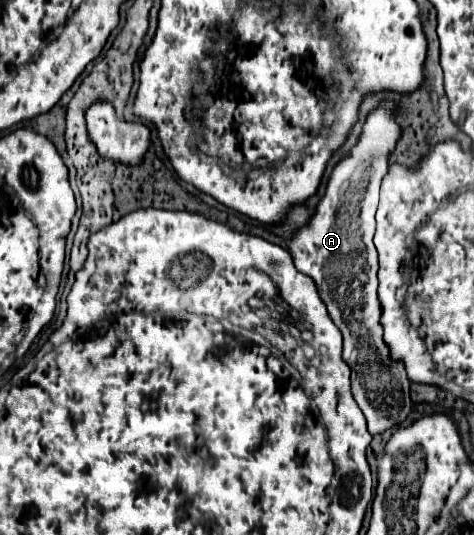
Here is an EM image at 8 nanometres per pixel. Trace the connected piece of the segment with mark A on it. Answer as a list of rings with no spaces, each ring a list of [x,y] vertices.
[[[383,100],[371,110],[357,144],[333,166],[325,196],[319,200],[313,216],[305,226],[297,228],[287,242],[295,268],[313,278],[331,320],[343,334],[343,360],[351,368],[353,396],[367,418],[371,436],[377,436],[395,424],[403,424],[411,412],[405,368],[401,362],[389,358],[389,350],[381,338],[381,308],[377,302],[379,266],[377,250],[373,246],[379,184],[389,172],[389,156],[403,134],[403,128],[397,122],[401,114],[403,108],[395,100]]]

